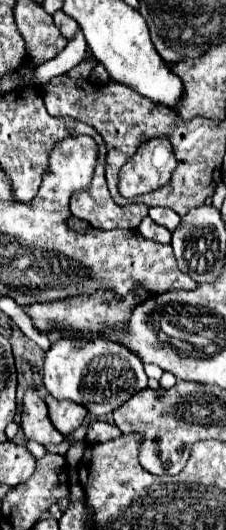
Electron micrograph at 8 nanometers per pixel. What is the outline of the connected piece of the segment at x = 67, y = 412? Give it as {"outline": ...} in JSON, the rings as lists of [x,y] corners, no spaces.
{"outline":[[[47,395],[45,403],[49,407],[49,419],[51,419],[51,423],[63,435],[73,433],[83,423],[83,419],[87,415],[85,407],[81,407],[81,405],[73,403],[73,401],[59,401],[59,399],[53,399],[51,395]]]}

